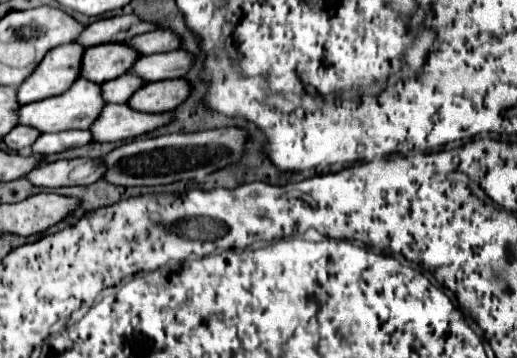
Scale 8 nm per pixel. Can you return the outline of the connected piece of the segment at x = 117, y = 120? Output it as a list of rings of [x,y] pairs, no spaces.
[[[108,104],[90,130],[96,142],[118,142],[154,132],[172,122],[174,122],[174,112],[148,114],[148,112],[138,112],[128,104]]]

